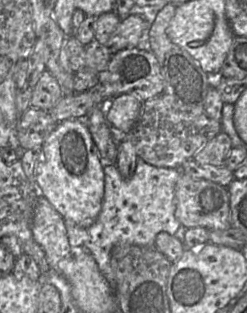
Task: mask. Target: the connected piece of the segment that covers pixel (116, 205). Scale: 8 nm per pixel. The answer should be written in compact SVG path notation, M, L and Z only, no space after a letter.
M138 157L135 172L130 178L123 178L115 165L106 165L103 170L104 194L101 210L96 221L87 228L82 228L71 220L64 220L64 224L67 230L69 245L74 250L87 250L93 256L100 272L107 279L115 294L115 274L110 262L111 249L114 245L126 243L142 247L153 247L156 236L161 232L174 235L184 244L184 234L187 228L182 226L175 217L175 185L180 176L179 169L155 167Z

